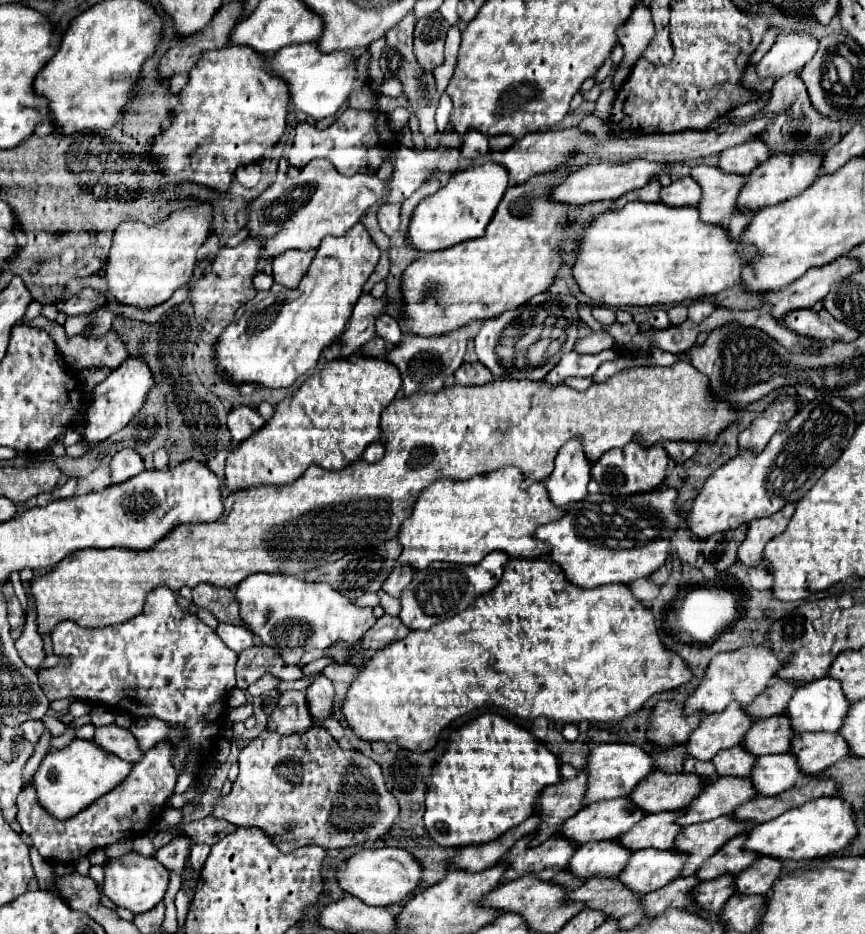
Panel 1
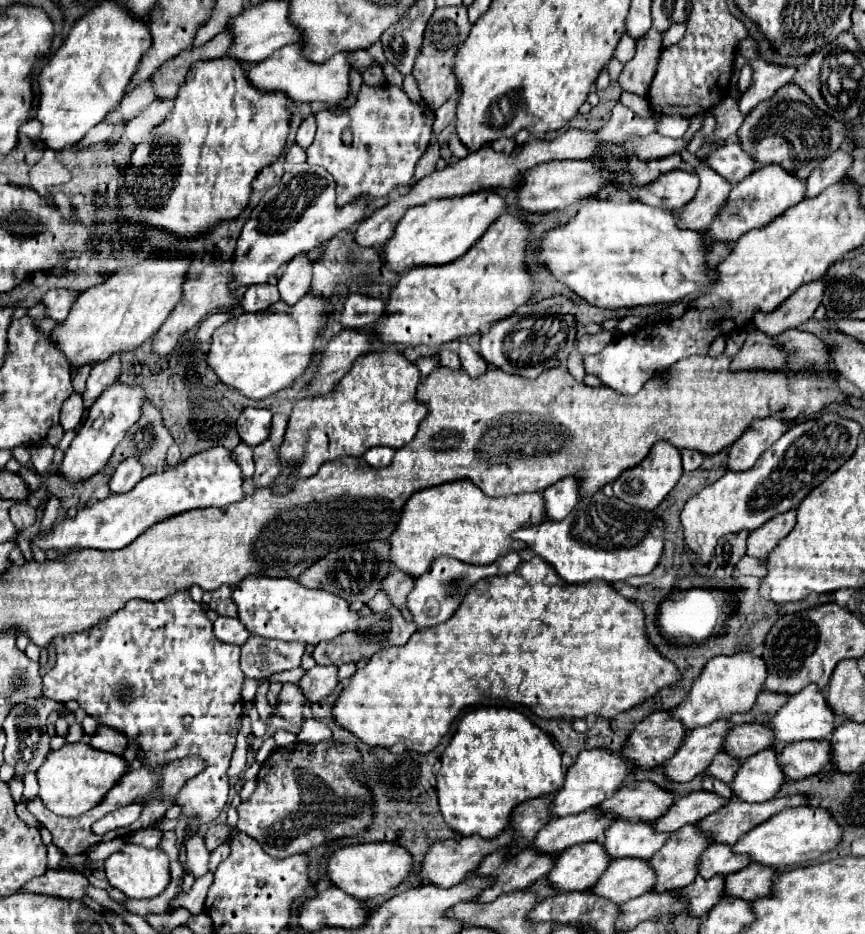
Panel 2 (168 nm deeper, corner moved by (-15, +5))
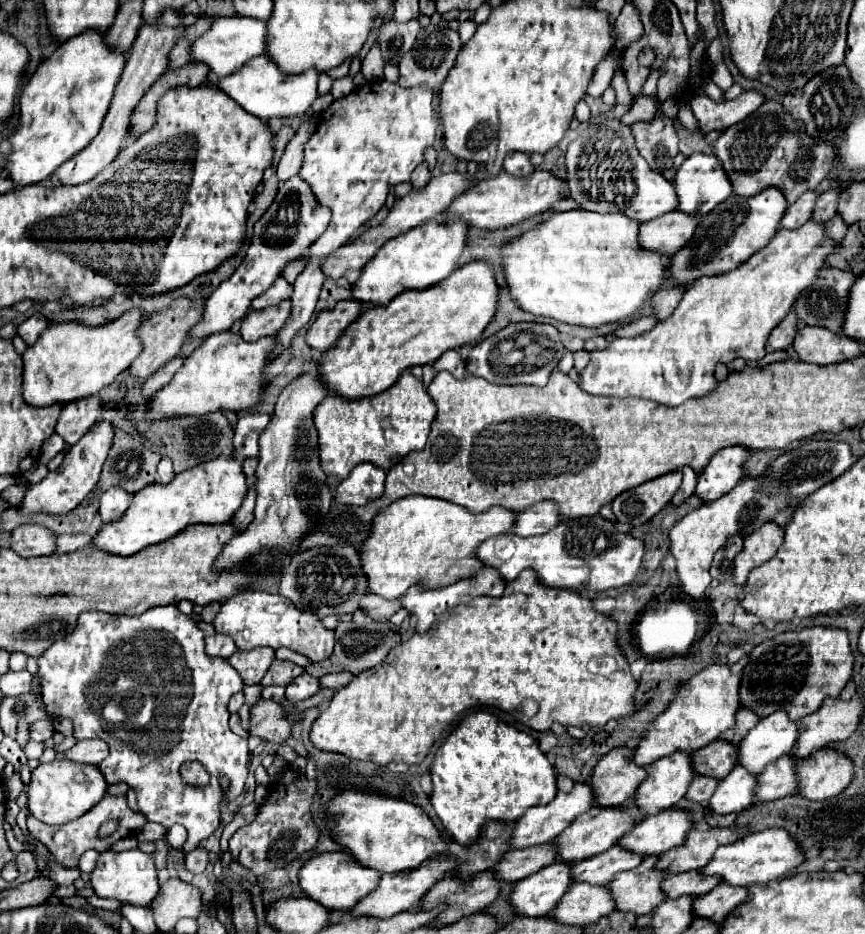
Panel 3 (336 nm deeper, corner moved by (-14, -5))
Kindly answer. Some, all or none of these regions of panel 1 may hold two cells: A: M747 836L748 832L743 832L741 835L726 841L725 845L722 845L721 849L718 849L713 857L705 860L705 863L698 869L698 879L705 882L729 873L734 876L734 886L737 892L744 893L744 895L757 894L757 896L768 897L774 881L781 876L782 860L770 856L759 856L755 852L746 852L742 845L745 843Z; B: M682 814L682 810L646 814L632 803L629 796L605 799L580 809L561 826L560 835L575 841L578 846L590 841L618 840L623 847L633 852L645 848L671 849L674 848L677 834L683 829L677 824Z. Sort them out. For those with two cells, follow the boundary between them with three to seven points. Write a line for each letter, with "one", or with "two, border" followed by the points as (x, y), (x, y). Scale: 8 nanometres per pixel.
A: two, border (759, 856), (746, 867), (734, 876)
B: two, border (646, 816), (643, 816), (632, 827), (623, 832), (618, 839)

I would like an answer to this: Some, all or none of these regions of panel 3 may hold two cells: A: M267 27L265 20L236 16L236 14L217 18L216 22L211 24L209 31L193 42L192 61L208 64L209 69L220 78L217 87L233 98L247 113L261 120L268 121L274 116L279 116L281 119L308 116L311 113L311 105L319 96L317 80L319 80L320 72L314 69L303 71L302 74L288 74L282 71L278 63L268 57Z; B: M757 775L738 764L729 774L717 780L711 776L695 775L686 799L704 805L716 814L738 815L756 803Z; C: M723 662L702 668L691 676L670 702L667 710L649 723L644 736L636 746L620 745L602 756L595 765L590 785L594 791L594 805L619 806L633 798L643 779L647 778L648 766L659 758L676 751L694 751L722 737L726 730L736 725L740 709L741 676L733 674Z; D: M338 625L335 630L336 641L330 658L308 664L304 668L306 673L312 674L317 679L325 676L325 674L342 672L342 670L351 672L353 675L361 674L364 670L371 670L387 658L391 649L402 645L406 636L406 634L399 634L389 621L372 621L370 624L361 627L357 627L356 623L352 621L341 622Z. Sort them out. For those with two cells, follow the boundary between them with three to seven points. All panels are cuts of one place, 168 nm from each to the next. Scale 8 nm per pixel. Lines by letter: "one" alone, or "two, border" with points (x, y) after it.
A: two, border (267, 55), (255, 56), (239, 69), (220, 78)
B: two, border (719, 780), (713, 793), (706, 805)
C: two, border (635, 746), (633, 749), (633, 760), (637, 764), (647, 767)
D: one

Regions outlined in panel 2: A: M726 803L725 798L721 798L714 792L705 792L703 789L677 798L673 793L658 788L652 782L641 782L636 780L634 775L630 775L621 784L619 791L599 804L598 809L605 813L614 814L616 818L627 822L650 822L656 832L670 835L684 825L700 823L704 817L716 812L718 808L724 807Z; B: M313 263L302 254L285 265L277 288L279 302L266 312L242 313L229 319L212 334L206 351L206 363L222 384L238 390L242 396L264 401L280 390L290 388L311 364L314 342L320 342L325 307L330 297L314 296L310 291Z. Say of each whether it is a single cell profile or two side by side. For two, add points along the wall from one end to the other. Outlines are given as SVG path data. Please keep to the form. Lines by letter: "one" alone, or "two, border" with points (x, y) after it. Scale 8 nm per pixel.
A: two, border (677, 798), (665, 812), (652, 823)
B: two, border (309, 291), (292, 305), (288, 305), (280, 300)

